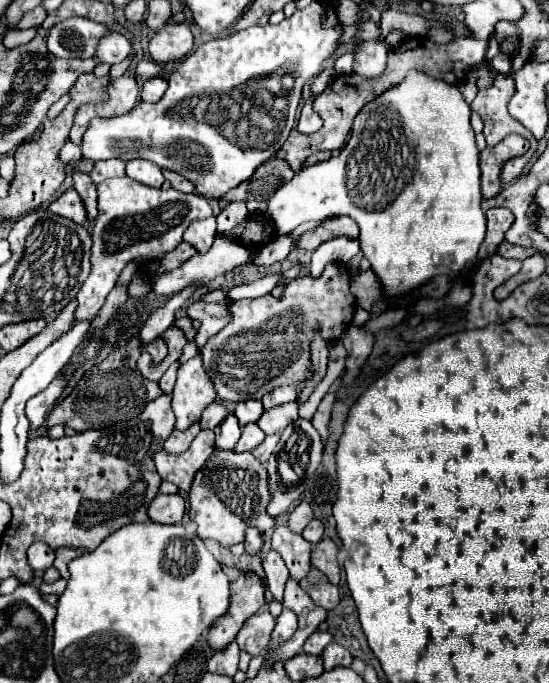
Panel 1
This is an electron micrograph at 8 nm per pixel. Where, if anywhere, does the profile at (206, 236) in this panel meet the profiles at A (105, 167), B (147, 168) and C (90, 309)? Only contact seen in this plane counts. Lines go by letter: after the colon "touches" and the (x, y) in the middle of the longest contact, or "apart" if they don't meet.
A: apart
B: apart
C: touches (191, 223)

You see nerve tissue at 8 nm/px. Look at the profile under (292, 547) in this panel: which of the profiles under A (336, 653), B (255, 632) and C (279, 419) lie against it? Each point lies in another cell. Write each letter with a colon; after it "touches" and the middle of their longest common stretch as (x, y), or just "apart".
A: apart
B: apart
C: apart

